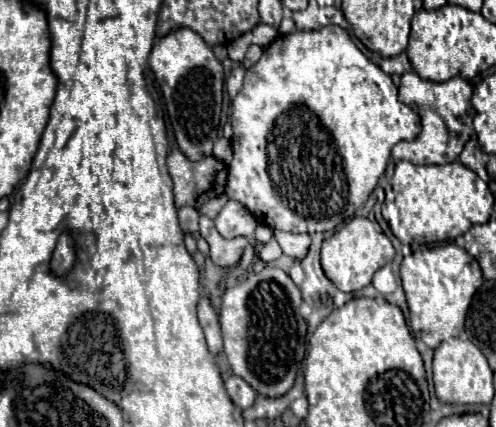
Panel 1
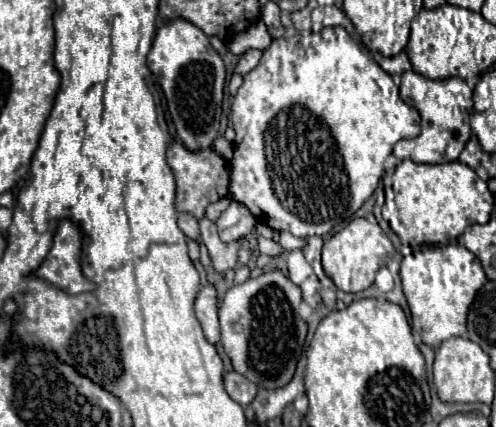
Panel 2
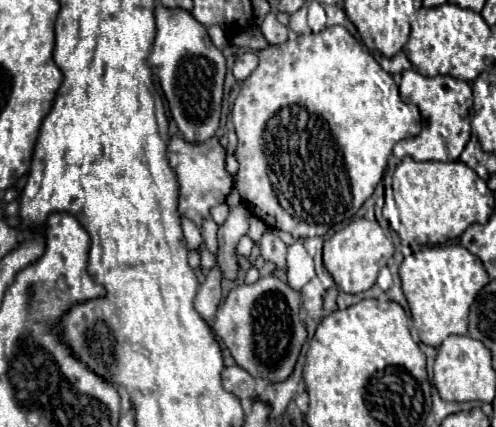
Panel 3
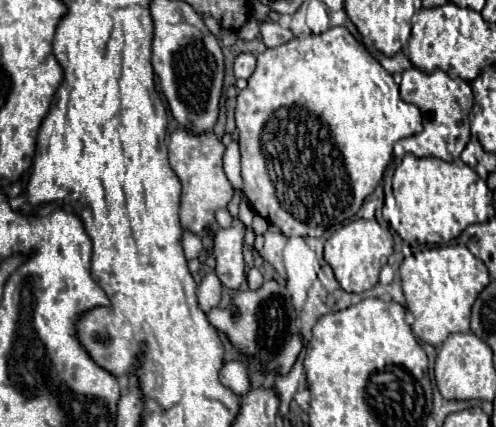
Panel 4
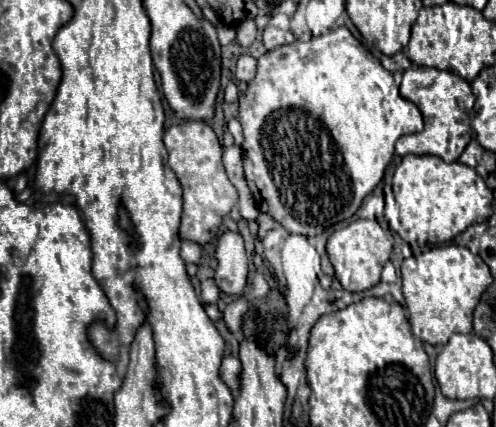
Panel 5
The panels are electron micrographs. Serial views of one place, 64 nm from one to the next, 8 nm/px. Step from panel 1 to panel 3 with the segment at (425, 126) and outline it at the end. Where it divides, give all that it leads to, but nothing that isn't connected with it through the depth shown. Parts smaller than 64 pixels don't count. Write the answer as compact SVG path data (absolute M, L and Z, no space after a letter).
M416 70L402 72L399 93L404 102L418 106L422 114L422 132L414 138L400 140L394 146L394 156L402 160L410 156L414 160L436 160L436 162L454 162L460 158L464 144L470 140L470 108L472 108L472 88L468 82L452 76L428 78Z

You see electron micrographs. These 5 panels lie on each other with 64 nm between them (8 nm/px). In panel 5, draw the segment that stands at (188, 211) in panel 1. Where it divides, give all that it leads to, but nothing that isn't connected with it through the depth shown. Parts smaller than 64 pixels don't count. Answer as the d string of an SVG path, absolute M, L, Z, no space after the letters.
M182 240L182 258L186 264L190 262L198 262L202 256L202 246L196 244L196 242L190 242L190 240Z

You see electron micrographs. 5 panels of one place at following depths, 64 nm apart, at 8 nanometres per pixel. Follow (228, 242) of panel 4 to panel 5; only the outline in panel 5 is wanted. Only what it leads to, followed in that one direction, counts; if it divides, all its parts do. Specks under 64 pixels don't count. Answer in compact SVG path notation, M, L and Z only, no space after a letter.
M222 232L216 244L218 268L214 280L226 294L242 294L248 284L248 260L240 232Z

